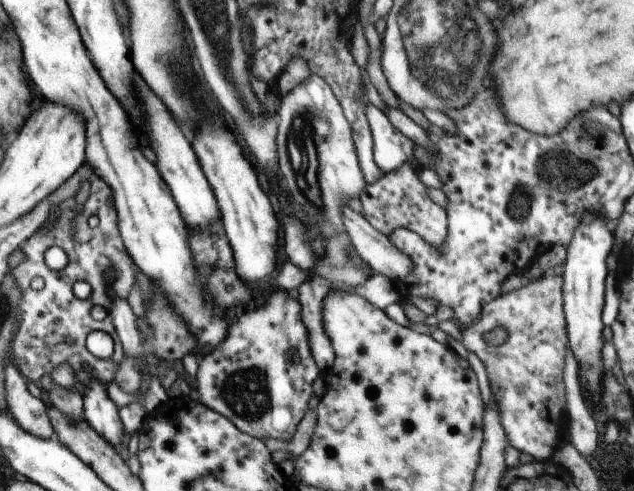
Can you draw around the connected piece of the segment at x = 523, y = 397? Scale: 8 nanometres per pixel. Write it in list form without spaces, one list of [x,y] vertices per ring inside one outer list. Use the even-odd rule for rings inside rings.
[[[542,274],[526,286],[522,285],[521,288],[502,294],[494,301],[487,303],[483,307],[481,316],[462,332],[462,343],[465,348],[468,352],[476,354],[485,366],[506,439],[519,452],[531,455],[535,460],[551,459],[555,451],[569,442],[567,414],[563,410],[567,404],[564,366],[565,355],[569,348],[567,321],[563,308],[563,283],[562,274]],[[497,326],[505,327],[509,332],[509,337],[505,344],[495,347],[485,342],[483,334]]]

